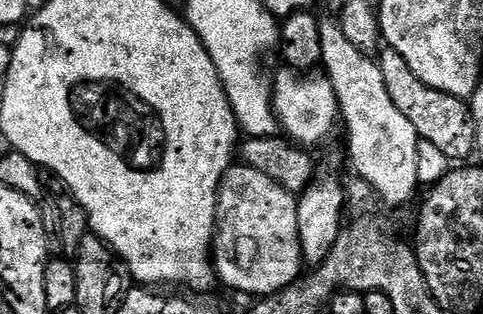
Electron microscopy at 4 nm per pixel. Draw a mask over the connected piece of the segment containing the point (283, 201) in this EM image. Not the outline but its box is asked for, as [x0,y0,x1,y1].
[210,167,302,297]

